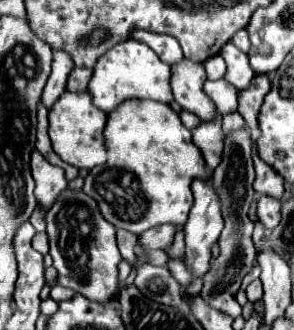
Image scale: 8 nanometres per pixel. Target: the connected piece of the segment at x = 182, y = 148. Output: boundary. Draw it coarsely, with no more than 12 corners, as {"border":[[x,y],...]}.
{"border":[[165,103],[107,113],[83,191],[135,235],[185,225],[207,177]]}

